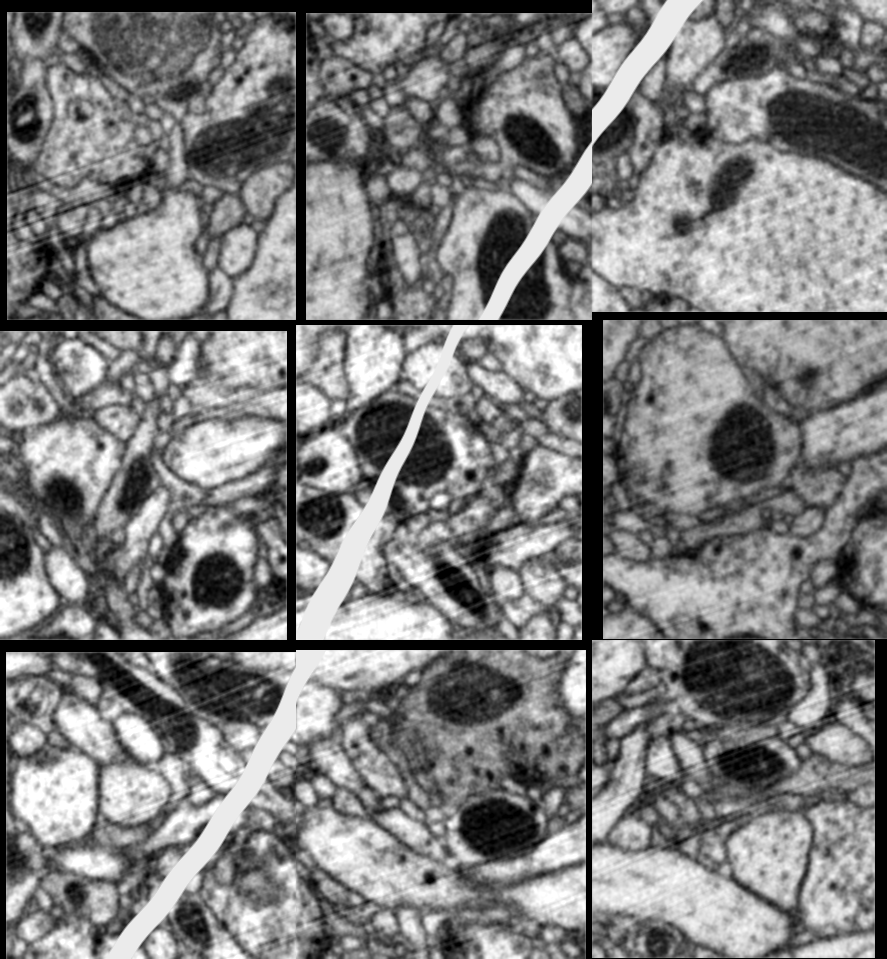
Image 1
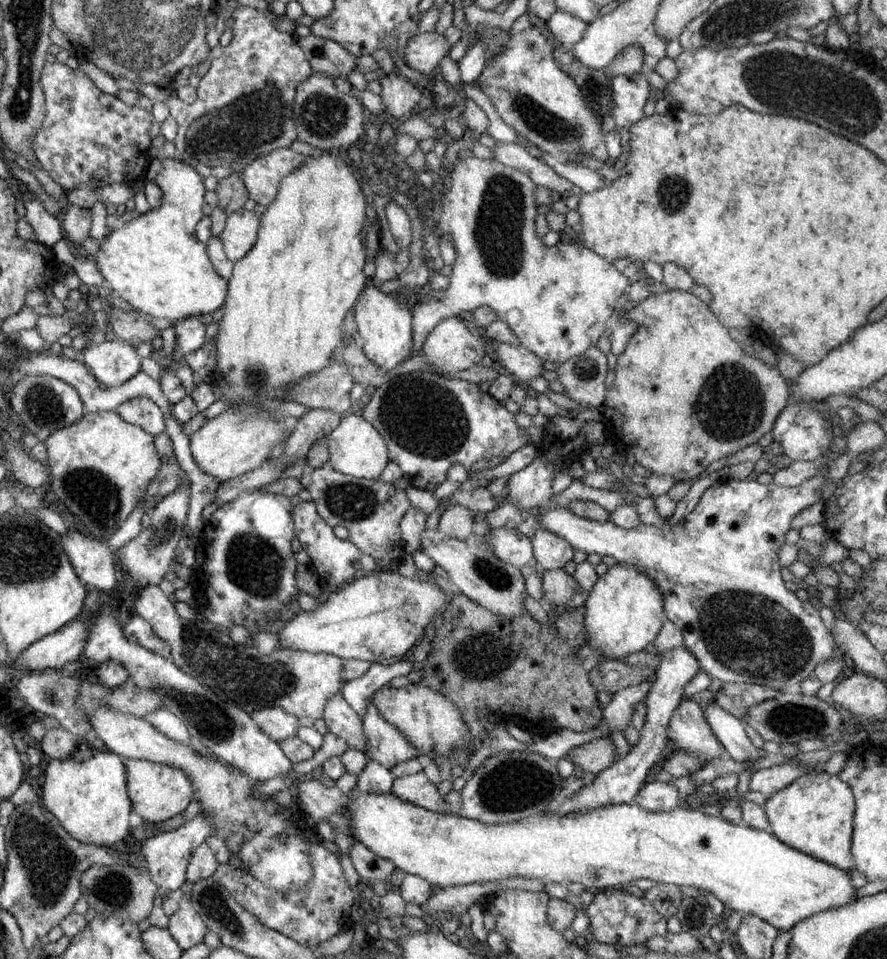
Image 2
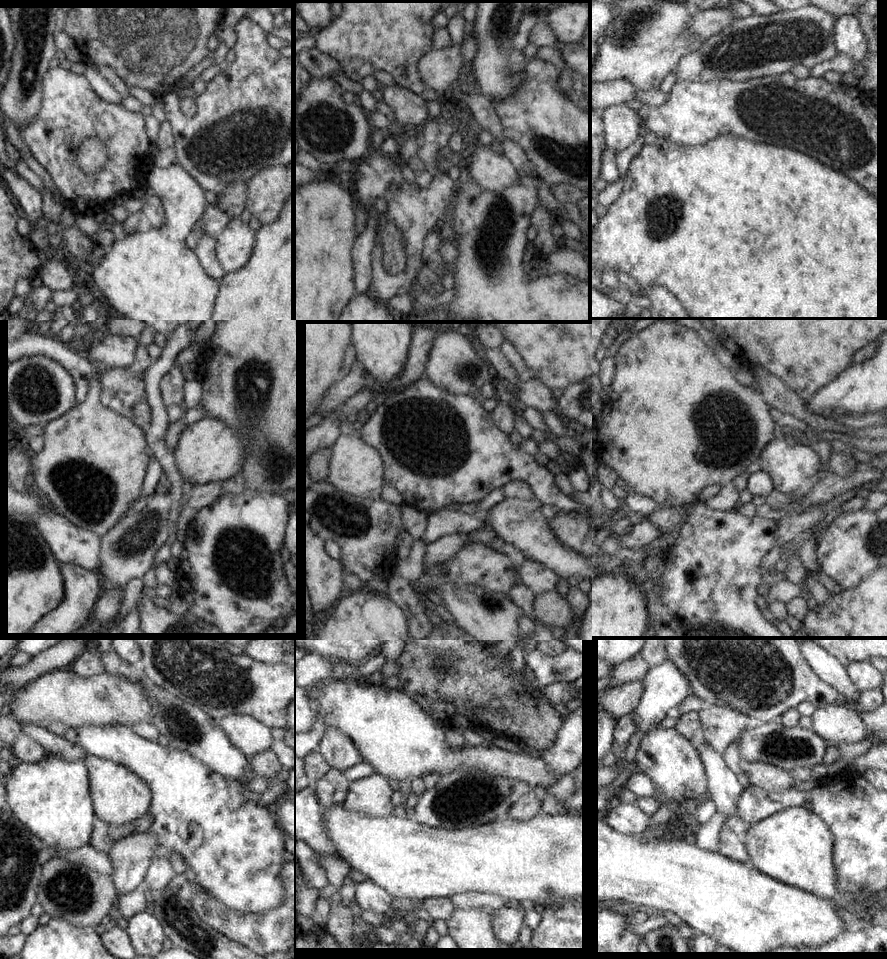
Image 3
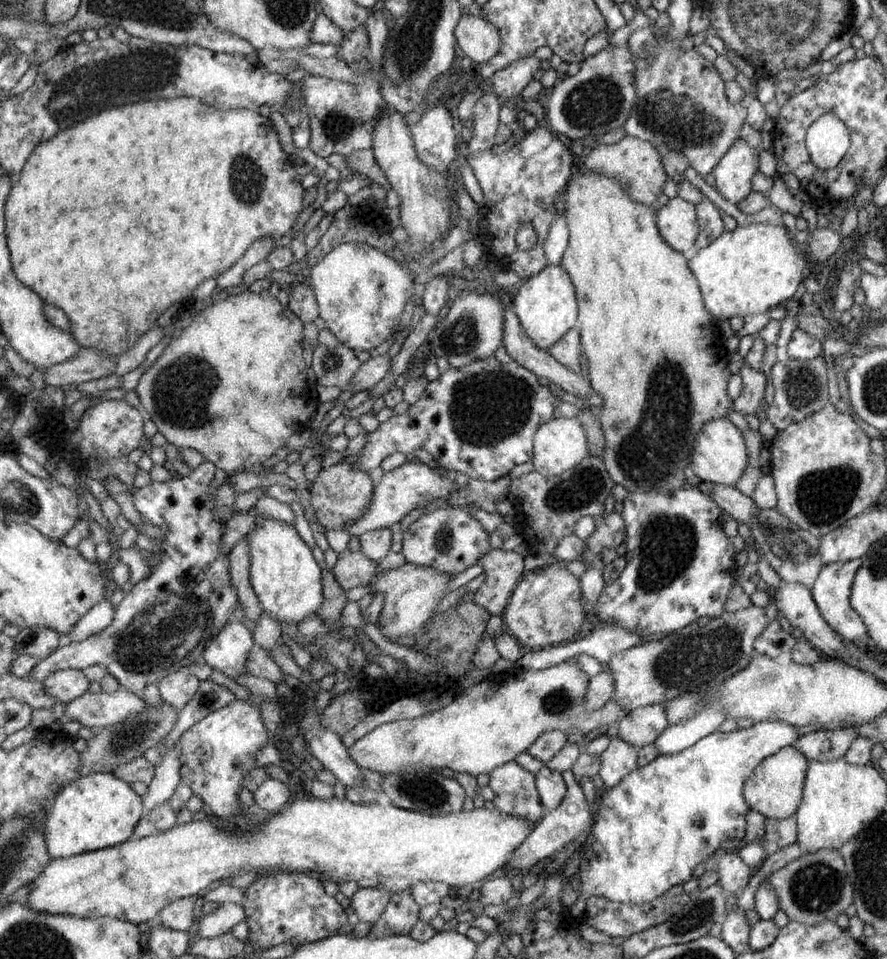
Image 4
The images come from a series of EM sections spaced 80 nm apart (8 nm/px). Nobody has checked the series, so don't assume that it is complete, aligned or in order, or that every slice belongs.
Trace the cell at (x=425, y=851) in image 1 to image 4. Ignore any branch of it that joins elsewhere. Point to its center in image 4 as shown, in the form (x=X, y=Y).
(x=514, y=791)

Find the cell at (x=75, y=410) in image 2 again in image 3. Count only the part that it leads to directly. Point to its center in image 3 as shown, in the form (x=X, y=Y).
(x=38, y=390)

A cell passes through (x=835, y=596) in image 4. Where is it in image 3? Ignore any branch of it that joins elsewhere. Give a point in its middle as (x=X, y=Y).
(x=82, y=586)

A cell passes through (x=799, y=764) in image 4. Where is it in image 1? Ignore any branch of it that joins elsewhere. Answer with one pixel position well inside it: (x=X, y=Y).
(x=131, y=794)

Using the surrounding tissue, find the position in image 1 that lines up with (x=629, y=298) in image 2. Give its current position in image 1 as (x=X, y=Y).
(x=645, y=332)

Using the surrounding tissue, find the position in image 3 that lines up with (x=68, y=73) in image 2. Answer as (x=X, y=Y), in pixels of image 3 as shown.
(x=72, y=77)

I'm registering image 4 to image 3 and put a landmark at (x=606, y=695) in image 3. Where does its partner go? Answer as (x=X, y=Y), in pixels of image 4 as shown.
(x=296, y=669)

